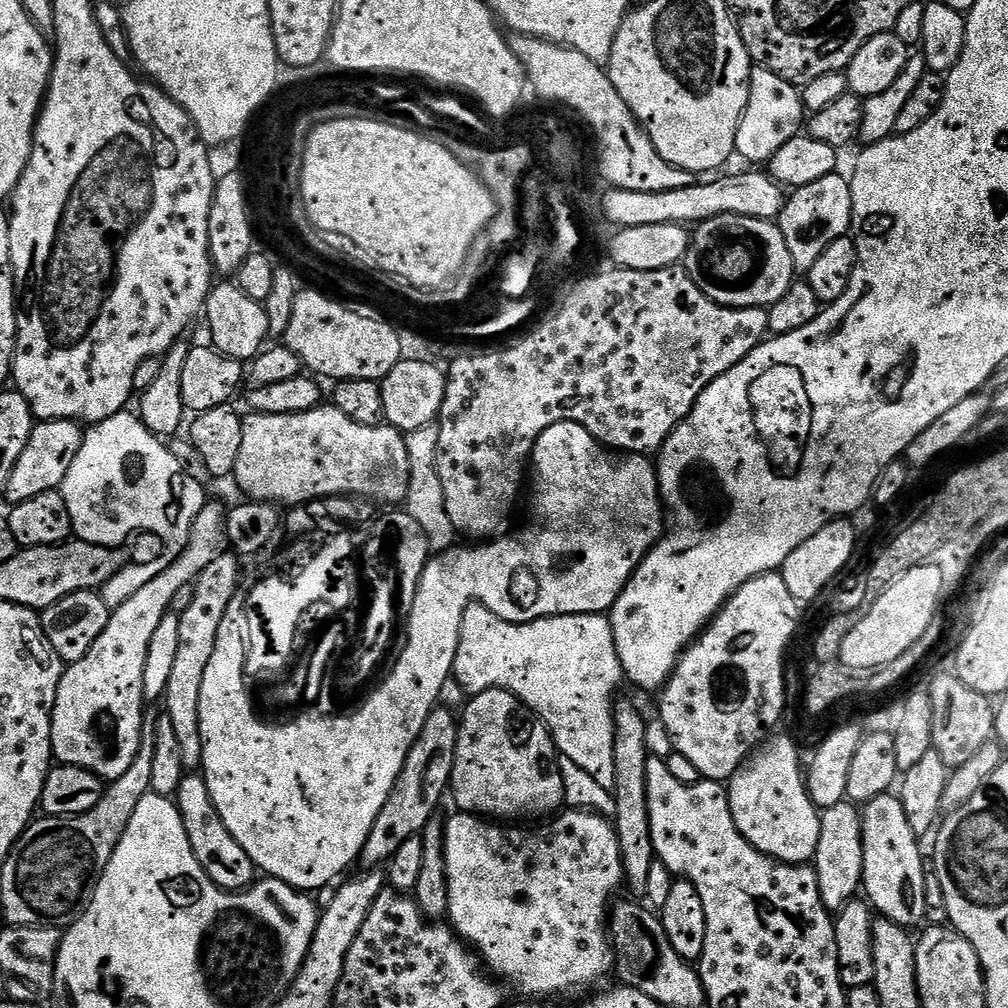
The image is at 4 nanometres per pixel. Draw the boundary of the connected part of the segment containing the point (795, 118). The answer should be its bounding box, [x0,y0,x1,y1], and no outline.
[735,67,806,166]

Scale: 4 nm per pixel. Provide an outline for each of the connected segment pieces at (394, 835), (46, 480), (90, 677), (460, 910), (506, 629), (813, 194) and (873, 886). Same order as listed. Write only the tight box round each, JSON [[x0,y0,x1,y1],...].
[[359,707,458,870],[3,420,85,506],[52,502,226,782],[444,810,625,996],[452,602,625,789],[778,174,852,274],[862,795,927,930]]

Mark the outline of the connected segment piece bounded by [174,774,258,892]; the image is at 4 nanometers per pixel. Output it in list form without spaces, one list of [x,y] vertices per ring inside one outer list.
[[[185,774],[174,799],[182,814],[182,826],[186,826],[186,838],[190,838],[190,850],[194,850],[194,858],[198,858],[208,877],[227,892],[243,892],[251,888],[258,876],[256,864],[250,854],[238,846],[234,834],[226,830],[226,822],[222,822],[222,814],[218,814],[210,798],[210,786],[206,786],[203,775]]]

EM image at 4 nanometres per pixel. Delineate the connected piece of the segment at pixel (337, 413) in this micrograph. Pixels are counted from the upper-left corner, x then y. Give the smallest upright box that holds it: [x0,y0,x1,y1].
[234,406,410,506]

